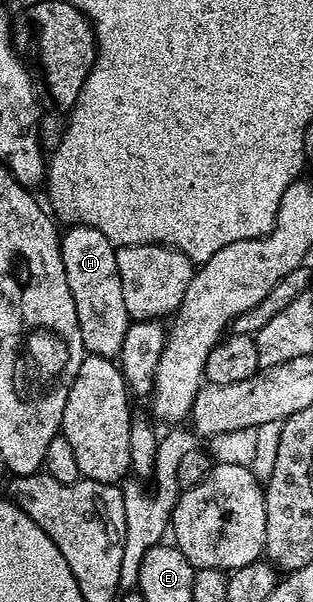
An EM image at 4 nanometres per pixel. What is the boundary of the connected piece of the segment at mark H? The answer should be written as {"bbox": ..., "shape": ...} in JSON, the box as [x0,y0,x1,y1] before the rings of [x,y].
{"bbox":[60,224,131,357],"shape":[[[86,224],[66,227],[60,233],[60,238],[63,270],[67,270],[67,286],[71,290],[71,298],[75,298],[75,318],[79,318],[80,347],[86,348],[84,351],[90,356],[120,357],[123,338],[131,321],[127,314],[127,305],[123,302],[123,282],[119,282],[117,248],[97,228]]]}

